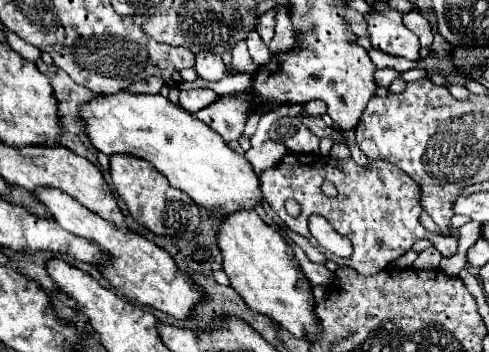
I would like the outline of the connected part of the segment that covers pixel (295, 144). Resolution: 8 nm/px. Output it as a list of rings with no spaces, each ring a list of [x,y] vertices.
[[[300,120],[298,130],[292,136],[284,138],[284,146],[294,154],[318,154],[318,144],[320,140],[316,138],[316,134],[312,134]]]

